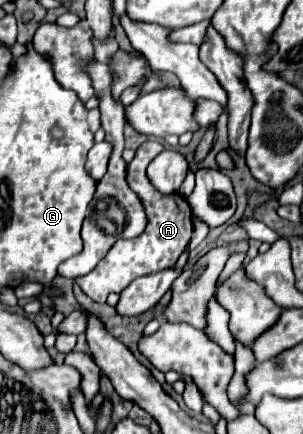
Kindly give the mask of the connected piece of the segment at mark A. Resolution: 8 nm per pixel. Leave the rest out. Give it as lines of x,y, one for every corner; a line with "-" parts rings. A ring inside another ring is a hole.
144,142
138,150
134,160
128,164
128,184
130,188
140,196
146,214
148,214
148,226
146,230
132,240
120,240
116,242
116,246
112,246
112,250
108,252
108,256
104,258
104,262
100,262
100,266
86,274
80,276
76,282
80,284
80,288
98,304
106,302
106,296
110,292
120,294
132,280
152,274
156,270
166,270
168,266
174,266
180,258
180,254
186,250
190,236
192,236
192,210
188,206
188,202
180,196
180,194
170,194
164,196
160,194
148,180
146,176
146,168
148,164
164,150
164,146
160,142

